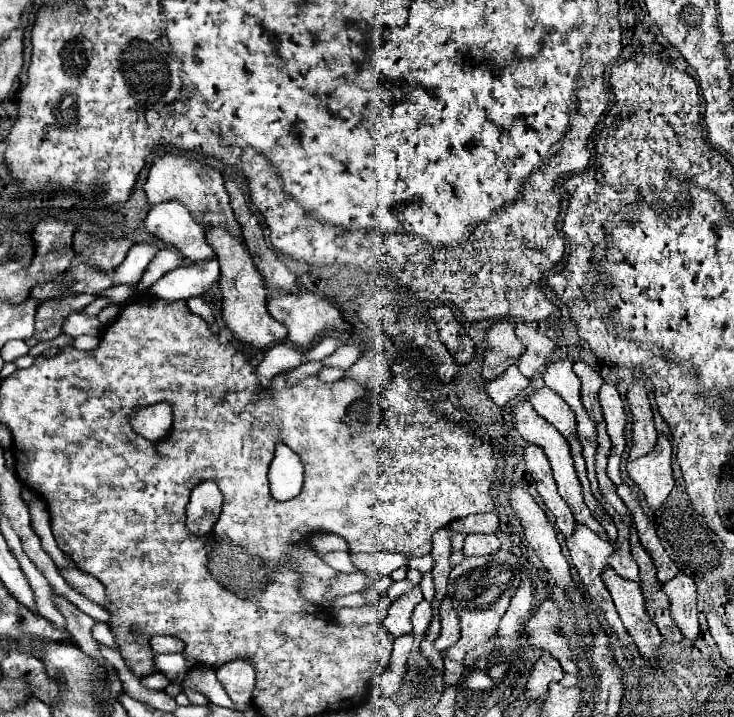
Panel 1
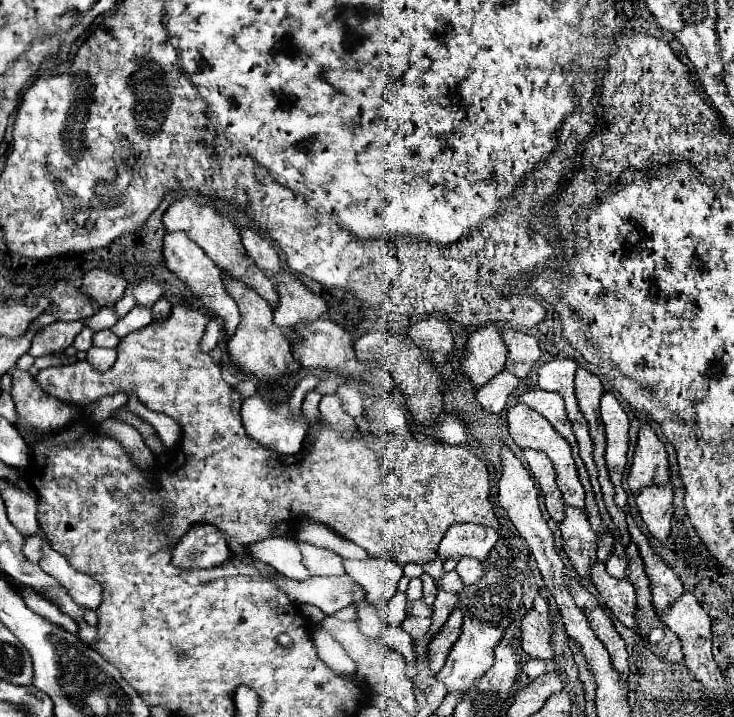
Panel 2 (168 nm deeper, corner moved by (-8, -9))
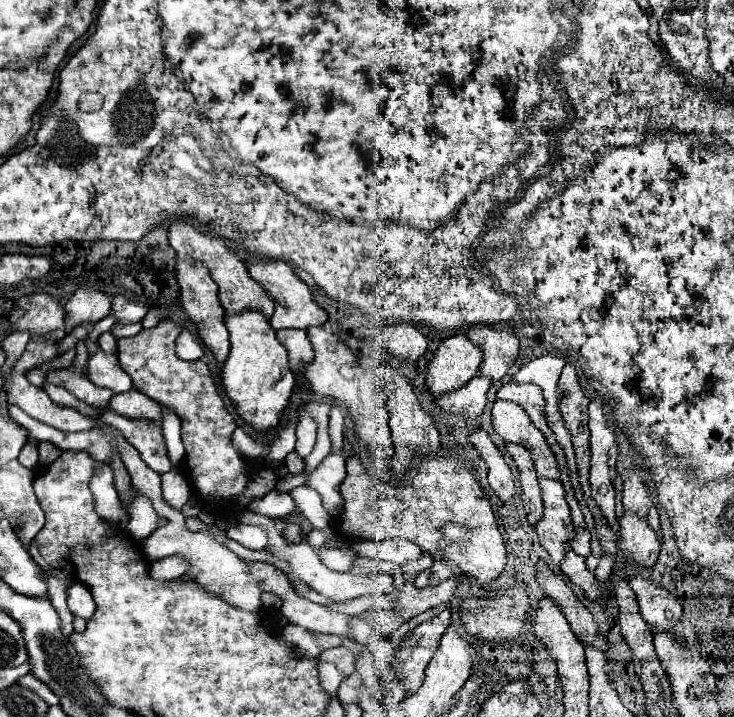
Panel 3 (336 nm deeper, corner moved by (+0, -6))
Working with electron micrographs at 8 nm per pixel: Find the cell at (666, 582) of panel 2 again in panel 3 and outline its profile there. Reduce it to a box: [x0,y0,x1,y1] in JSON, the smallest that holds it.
[630,574,682,632]

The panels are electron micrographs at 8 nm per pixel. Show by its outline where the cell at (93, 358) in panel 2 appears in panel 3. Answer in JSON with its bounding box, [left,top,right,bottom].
[86,350,132,394]

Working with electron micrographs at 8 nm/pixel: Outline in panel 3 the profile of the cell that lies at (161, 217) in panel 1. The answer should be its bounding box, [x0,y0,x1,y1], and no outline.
[176,258,230,366]

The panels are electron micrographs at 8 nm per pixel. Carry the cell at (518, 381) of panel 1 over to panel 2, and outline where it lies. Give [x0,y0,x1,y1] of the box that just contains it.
[476,371,520,413]

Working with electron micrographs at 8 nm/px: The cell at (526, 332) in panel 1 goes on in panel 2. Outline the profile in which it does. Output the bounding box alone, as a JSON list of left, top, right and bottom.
[500,329,542,379]

